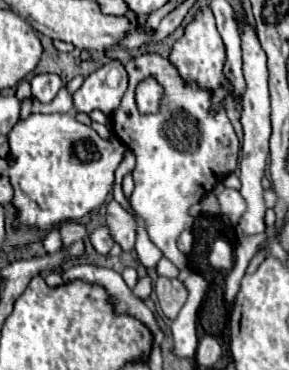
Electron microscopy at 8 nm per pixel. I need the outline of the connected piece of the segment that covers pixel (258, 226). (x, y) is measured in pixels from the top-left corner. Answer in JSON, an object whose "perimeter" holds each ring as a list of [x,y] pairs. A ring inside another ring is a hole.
{"perimeter":[[[244,17],[238,23],[240,29],[240,37],[242,37],[242,71],[244,71],[244,81],[246,81],[246,91],[242,93],[240,105],[242,105],[242,127],[244,127],[244,143],[242,143],[242,151],[240,151],[240,181],[242,181],[242,197],[248,205],[244,217],[242,217],[242,225],[236,227],[240,237],[246,235],[258,235],[266,231],[264,225],[264,215],[266,215],[266,205],[262,199],[262,177],[266,171],[266,159],[268,159],[268,141],[270,141],[270,97],[268,97],[268,71],[266,71],[266,53],[262,51],[260,43],[258,43],[258,35],[252,27],[252,23],[248,21],[248,17]]]}

